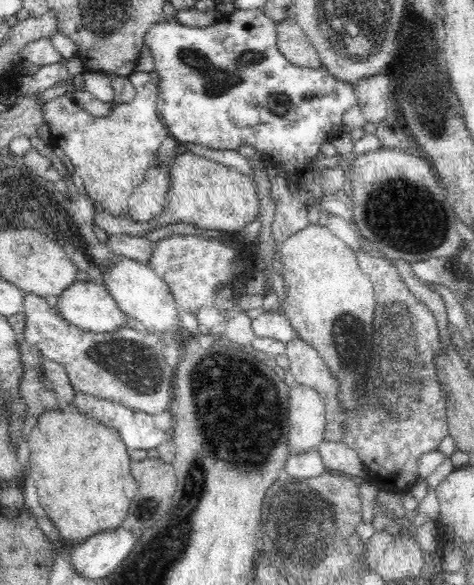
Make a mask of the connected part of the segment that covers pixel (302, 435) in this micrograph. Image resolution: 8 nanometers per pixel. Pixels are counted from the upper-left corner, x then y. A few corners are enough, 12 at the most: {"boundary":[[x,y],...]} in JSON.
{"boundary":[[315,389],[289,390],[289,452],[324,441],[326,406]]}

